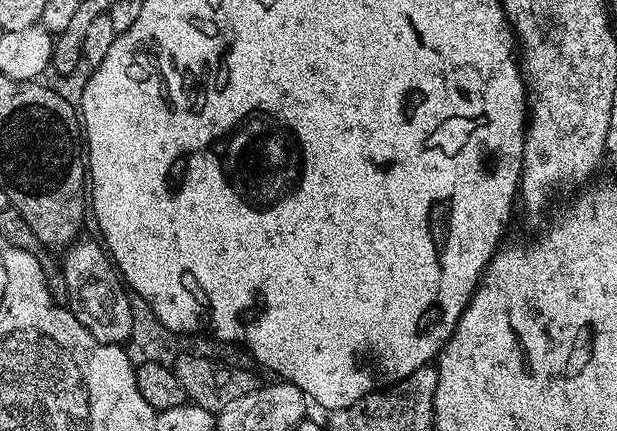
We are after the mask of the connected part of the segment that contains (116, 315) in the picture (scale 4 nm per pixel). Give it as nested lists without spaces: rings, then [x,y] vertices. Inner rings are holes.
[[[79,239],[66,250],[61,270],[68,287],[67,307],[79,323],[99,340],[108,345],[128,342],[131,336],[132,298],[112,258],[98,241]]]

